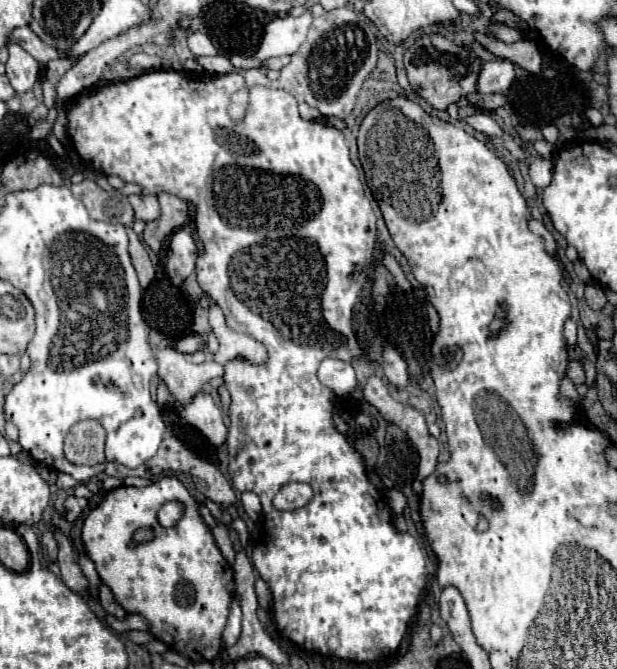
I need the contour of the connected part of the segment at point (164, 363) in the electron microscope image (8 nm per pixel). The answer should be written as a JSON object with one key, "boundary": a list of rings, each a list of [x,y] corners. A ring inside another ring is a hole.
{"boundary":[[[152,346],[154,358],[158,362],[158,376],[166,382],[172,396],[178,400],[178,404],[188,404],[192,396],[212,378],[224,376],[224,366],[220,366],[214,360],[194,364],[190,362],[182,352],[170,348],[170,346]]]}

